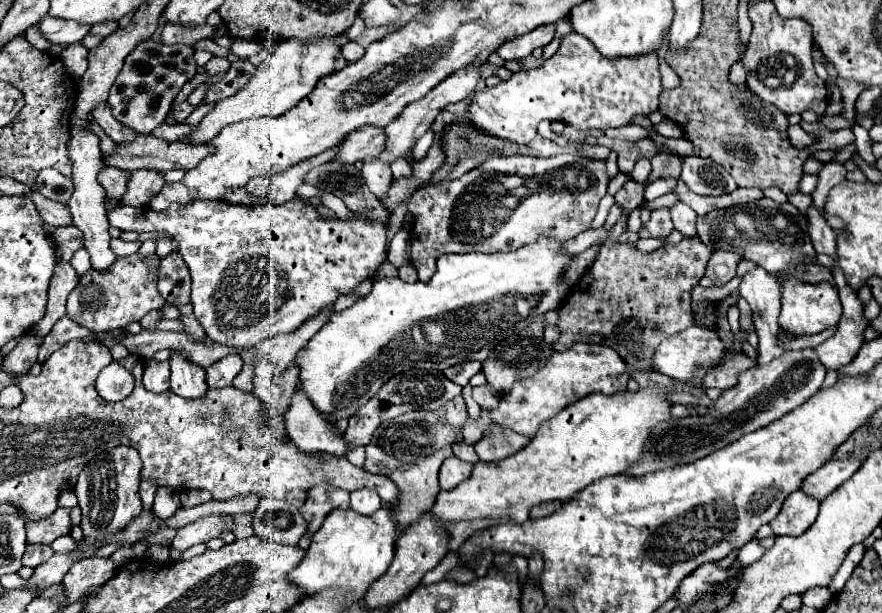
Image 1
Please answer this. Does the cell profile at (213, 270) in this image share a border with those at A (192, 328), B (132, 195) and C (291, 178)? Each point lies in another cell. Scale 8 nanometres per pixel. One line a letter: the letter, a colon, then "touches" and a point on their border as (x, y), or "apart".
A: touches (200, 324)
B: touches (131, 205)
C: touches (282, 203)

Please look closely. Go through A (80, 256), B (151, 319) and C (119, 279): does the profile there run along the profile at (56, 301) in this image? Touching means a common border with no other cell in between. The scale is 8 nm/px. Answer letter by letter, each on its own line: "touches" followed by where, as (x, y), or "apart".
A: touches (74, 269)
B: apart
C: touches (69, 295)

